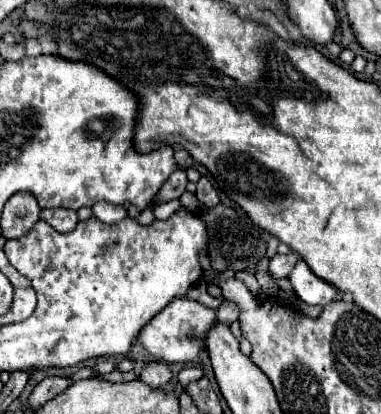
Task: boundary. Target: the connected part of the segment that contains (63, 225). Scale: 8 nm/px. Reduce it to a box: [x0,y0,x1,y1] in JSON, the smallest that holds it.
[40,209,78,233]

